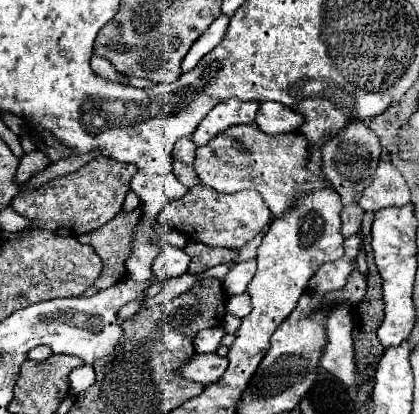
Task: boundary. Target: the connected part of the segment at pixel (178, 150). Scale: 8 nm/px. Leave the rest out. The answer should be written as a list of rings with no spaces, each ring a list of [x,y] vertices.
[[[184,136],[176,142],[176,148],[174,148],[174,156],[178,160],[182,160],[184,164],[192,164],[194,162],[194,150],[196,150],[196,144],[190,136]]]

